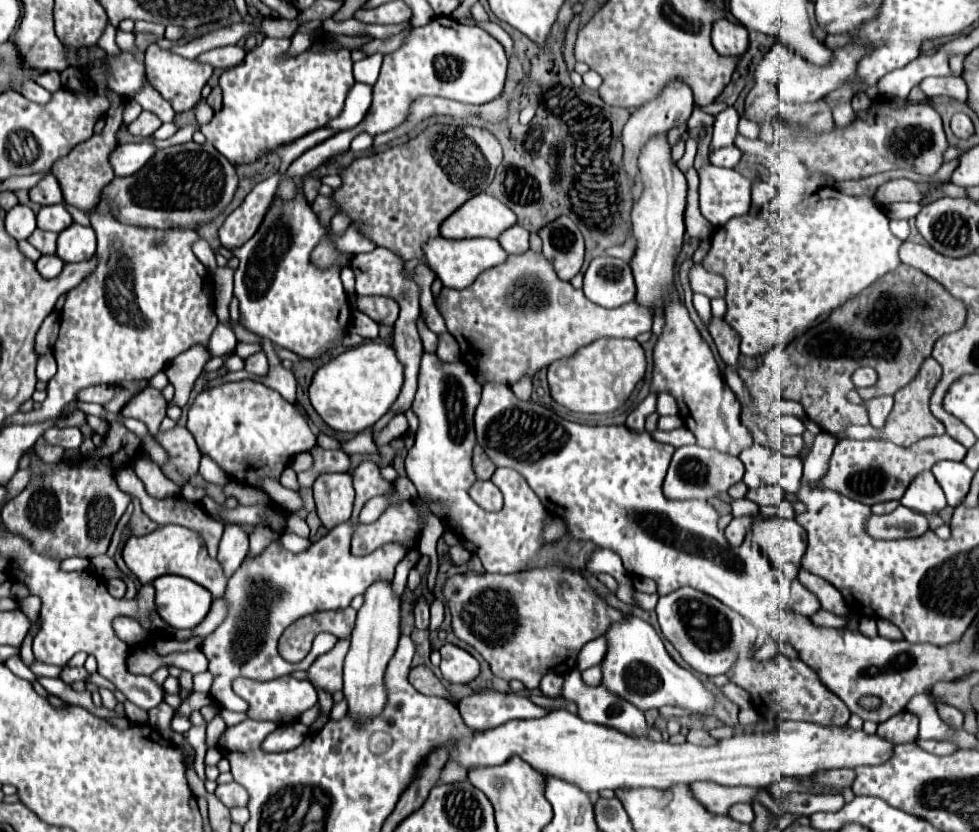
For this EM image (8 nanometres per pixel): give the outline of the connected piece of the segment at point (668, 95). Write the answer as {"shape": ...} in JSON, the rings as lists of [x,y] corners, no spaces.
{"shape":[[[671,81],[671,85],[667,85],[667,89],[663,89],[663,93],[659,93],[659,97],[655,97],[655,101],[647,101],[641,107],[637,107],[629,121],[625,123],[623,129],[623,147],[625,147],[625,155],[623,155],[623,165],[629,177],[637,177],[639,169],[637,169],[637,153],[641,149],[641,145],[647,141],[647,137],[659,135],[659,133],[667,133],[671,127],[681,125],[683,121],[687,121],[693,113],[693,93],[689,85],[683,85],[683,81]]]}

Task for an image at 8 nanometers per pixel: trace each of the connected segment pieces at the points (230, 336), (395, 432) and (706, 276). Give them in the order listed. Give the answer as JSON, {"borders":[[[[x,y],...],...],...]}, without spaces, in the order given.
{"borders":[[[[219,323],[219,327],[213,331],[211,341],[209,341],[209,349],[211,349],[211,355],[213,355],[213,357],[225,355],[225,353],[229,353],[231,349],[235,349],[237,339],[235,339],[235,333],[233,333],[231,325],[233,325],[233,323],[229,323],[229,325]]],[[[401,413],[401,415],[395,415],[395,417],[389,421],[389,425],[375,435],[375,443],[377,443],[377,445],[387,445],[391,439],[403,437],[403,435],[407,433],[407,429],[409,429],[407,417],[405,417],[403,413]]],[[[703,265],[691,267],[689,281],[695,293],[703,293],[707,297],[725,297],[725,279],[721,275],[705,271]]]]}

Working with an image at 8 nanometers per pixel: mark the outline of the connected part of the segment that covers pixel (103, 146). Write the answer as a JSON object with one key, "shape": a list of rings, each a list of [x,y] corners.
{"shape":[[[93,61],[93,65],[89,67],[89,85],[93,85],[95,91],[99,93],[105,93],[109,99],[111,99],[111,109],[107,111],[107,125],[103,129],[103,135],[93,135],[89,141],[85,143],[79,143],[75,149],[71,149],[71,153],[67,157],[61,157],[53,167],[51,167],[51,173],[57,177],[59,185],[61,185],[61,191],[63,191],[63,201],[69,203],[69,205],[75,205],[79,207],[81,211],[91,211],[95,209],[95,205],[99,203],[99,193],[101,189],[113,181],[113,169],[109,165],[109,153],[115,149],[117,141],[115,141],[115,133],[119,131],[121,127],[121,113],[123,113],[123,105],[125,105],[125,99],[113,95],[107,91],[107,85],[105,85],[105,65],[103,61]]]}

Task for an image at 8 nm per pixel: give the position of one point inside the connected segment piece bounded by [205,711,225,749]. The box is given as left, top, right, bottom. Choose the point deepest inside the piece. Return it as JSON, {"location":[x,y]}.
{"location":[215,728]}

